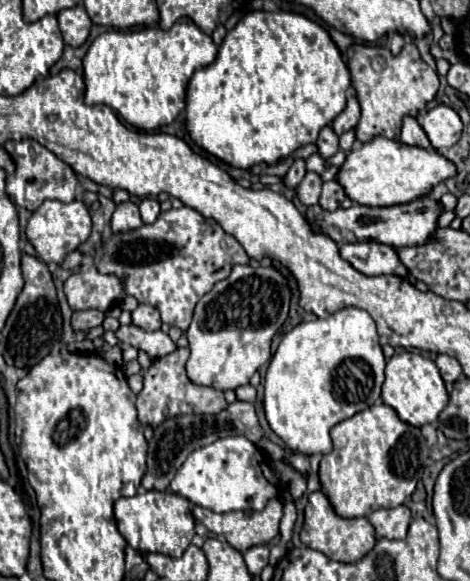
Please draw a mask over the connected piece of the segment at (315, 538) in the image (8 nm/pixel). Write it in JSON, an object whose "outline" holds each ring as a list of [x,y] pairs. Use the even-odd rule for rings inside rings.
{"outline":[[[322,492],[308,494],[300,540],[302,540],[302,544],[306,544],[314,550],[320,550],[322,554],[326,554],[328,558],[338,560],[338,562],[358,562],[376,544],[374,528],[368,522],[368,518],[342,518],[342,516],[338,516]]]}

